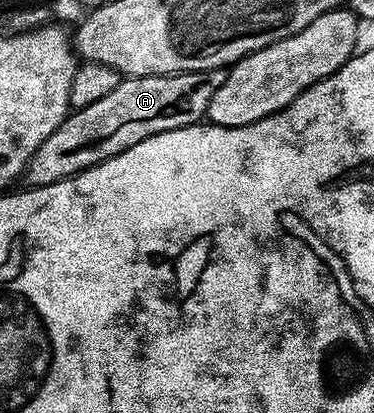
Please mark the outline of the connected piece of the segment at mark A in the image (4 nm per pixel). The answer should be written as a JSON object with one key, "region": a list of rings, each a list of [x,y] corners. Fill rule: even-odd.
{"region":[[[222,68],[189,73],[159,73],[149,77],[125,76],[118,83],[118,87],[114,87],[110,95],[102,95],[98,103],[90,103],[86,107],[69,112],[63,123],[54,131],[54,135],[49,135],[42,143],[42,147],[38,147],[38,151],[34,151],[34,155],[28,160],[22,174],[23,184],[29,189],[37,189],[50,183],[58,183],[62,179],[73,177],[90,167],[109,161],[114,155],[134,147],[134,143],[150,139],[150,135],[203,122],[210,107],[210,99],[214,99],[218,87],[226,83],[227,74],[228,69]]]}

